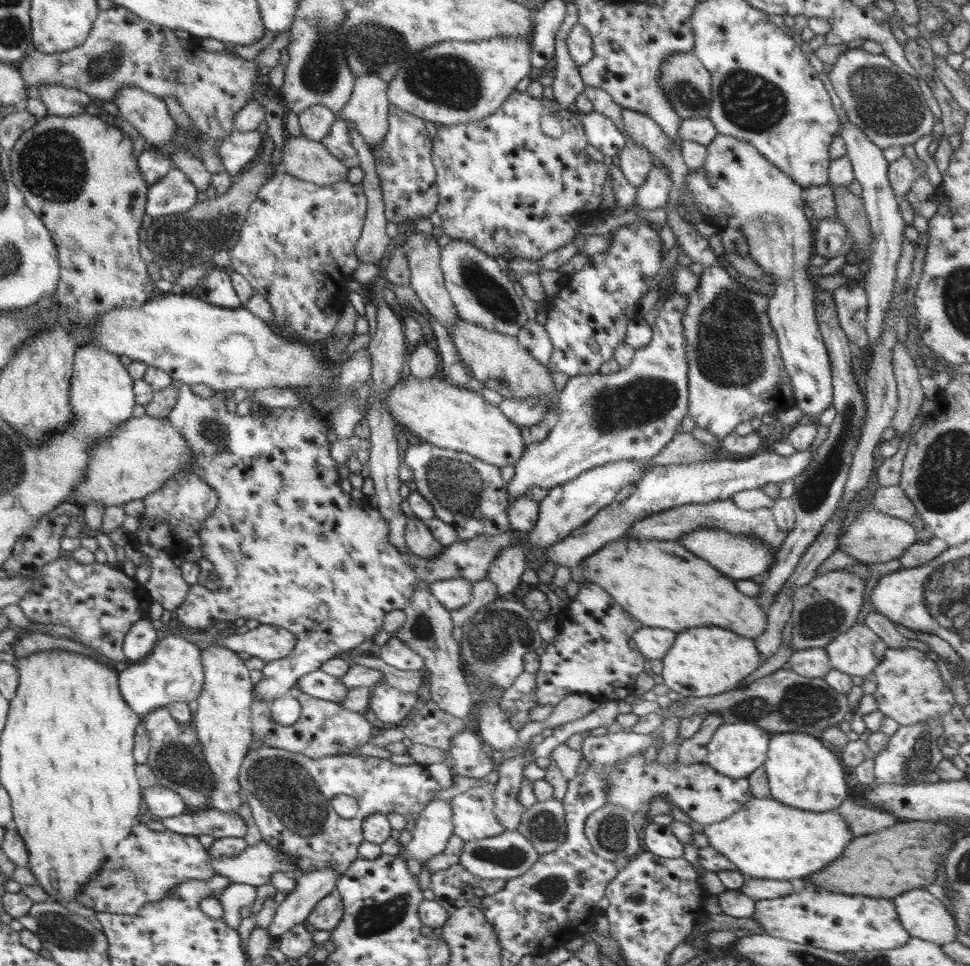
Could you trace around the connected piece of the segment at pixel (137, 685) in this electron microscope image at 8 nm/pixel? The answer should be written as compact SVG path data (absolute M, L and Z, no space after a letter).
M167 635L160 638L150 656L118 671L118 690L122 700L143 717L154 710L168 707L174 702L190 703L198 699L204 685L204 668L200 650L180 636Z

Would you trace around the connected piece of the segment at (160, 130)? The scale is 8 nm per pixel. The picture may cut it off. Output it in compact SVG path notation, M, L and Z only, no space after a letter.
M127 84L117 92L114 103L120 112L119 116L124 116L146 142L158 146L173 140L177 124L163 99Z

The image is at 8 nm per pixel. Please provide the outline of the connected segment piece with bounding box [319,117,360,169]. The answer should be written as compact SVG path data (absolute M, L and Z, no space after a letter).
M338 117L331 126L330 132L319 141L326 147L329 154L340 160L346 168L352 169L360 167L360 160L356 149L352 146L349 128L348 121Z

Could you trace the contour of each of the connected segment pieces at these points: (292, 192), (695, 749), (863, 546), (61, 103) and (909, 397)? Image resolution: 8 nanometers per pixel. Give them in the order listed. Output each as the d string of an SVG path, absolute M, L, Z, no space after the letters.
M279 169L274 176L260 188L258 192L258 198L250 204L249 213L243 224L239 228L238 232L238 241L234 243L234 246L230 247L228 253L230 254L230 262L236 272L239 272L244 276L244 278L251 284L251 288L257 294L260 294L262 297L266 298L266 302L270 304L270 308L273 312L273 322L276 326L280 328L286 328L286 330L292 330L296 336L297 340L300 342L311 343L322 342L326 338L332 336L332 329L334 325L338 322L338 317L342 309L346 307L349 301L349 293L346 284L350 280L354 280L353 274L356 268L360 266L360 261L355 253L356 241L362 236L362 226L364 226L364 220L367 216L367 199L364 193L364 188L361 184L350 184L348 181L340 181L333 186L317 186L312 182L303 182L294 176L288 174Z
M710 714L706 717L700 730L679 744L677 760L685 765L704 763L708 754L707 744L711 741L716 729L722 724L720 714Z
M862 509L855 519L845 528L837 541L837 548L866 565L888 562L900 558L905 550L916 541L919 533L909 522L896 518L876 509Z
M57 84L37 88L37 95L54 116L72 116L92 110L92 97L85 92Z
M897 340L892 347L892 362L899 405L892 417L891 425L896 429L896 438L904 438L906 432L914 424L916 414L922 406L926 395L920 385L920 373L917 371L914 359L909 353L909 344L903 345Z

